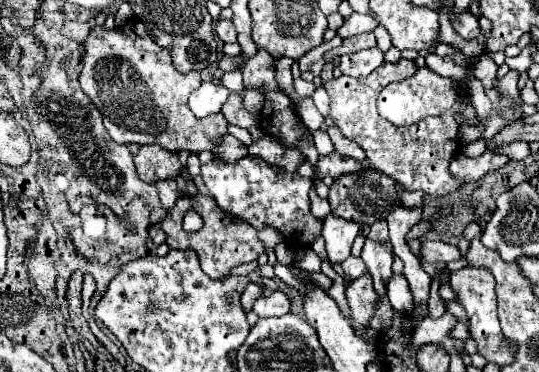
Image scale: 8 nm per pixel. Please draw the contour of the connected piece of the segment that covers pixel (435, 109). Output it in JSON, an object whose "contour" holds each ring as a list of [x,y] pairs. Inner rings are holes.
{"contour":[[[419,69],[413,77],[387,85],[377,99],[377,105],[381,117],[389,119],[393,125],[413,125],[427,115],[439,115],[443,111],[449,111],[457,99],[459,91],[453,87],[453,79],[435,75],[429,69]]]}

